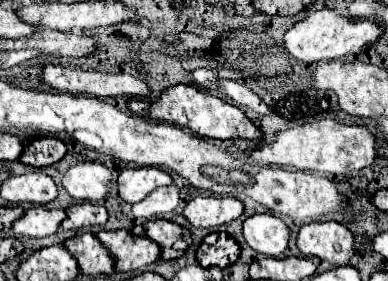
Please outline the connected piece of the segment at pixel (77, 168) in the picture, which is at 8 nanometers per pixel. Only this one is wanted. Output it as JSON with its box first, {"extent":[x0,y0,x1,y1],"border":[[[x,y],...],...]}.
{"extent":[61,163,111,203],"border":[[[77,163],[63,175],[61,185],[77,201],[99,203],[111,189],[111,171],[99,163]]]}

